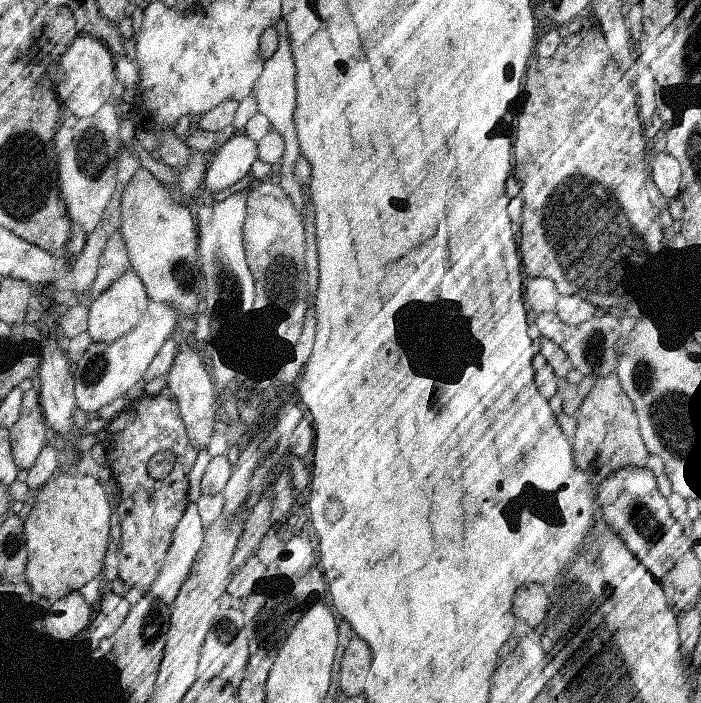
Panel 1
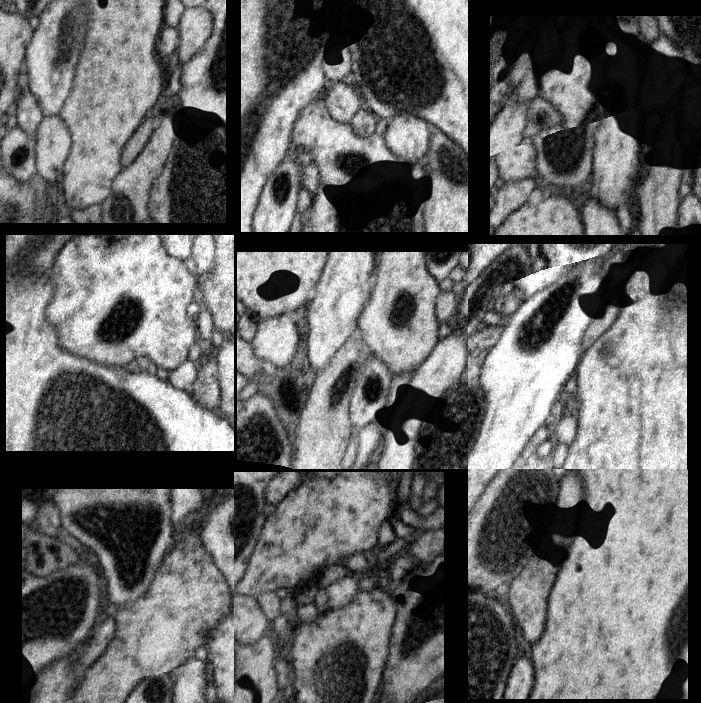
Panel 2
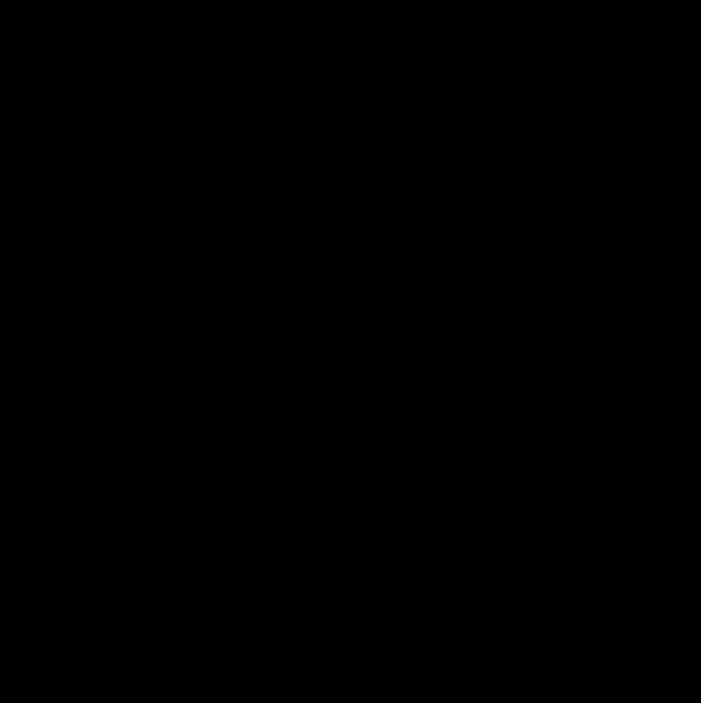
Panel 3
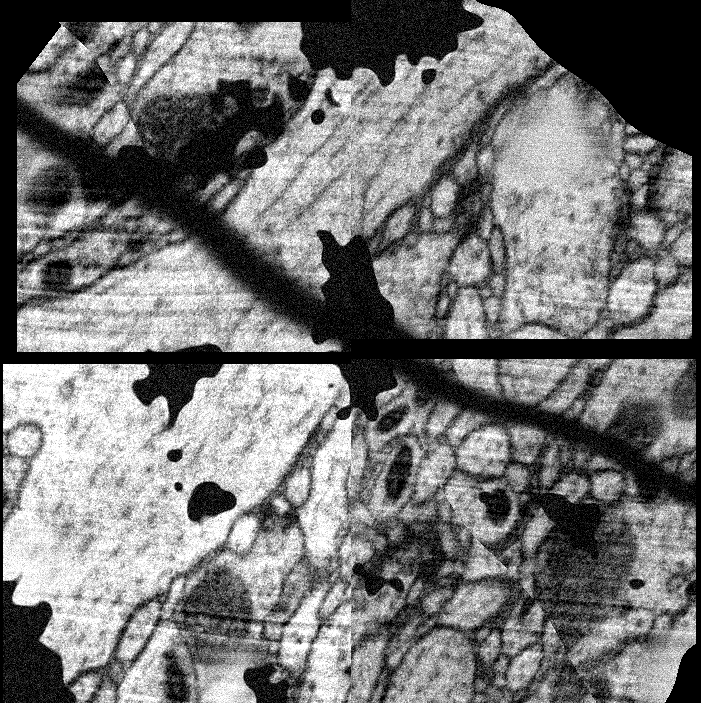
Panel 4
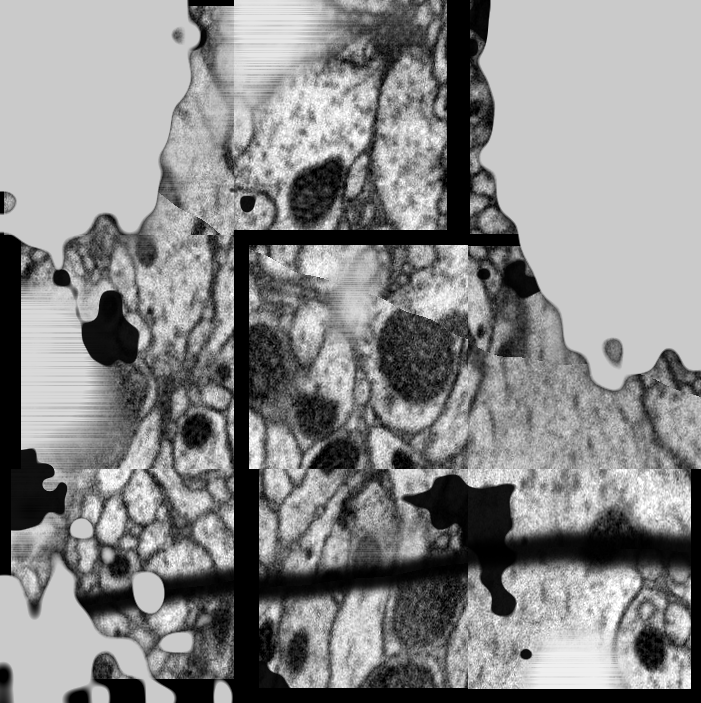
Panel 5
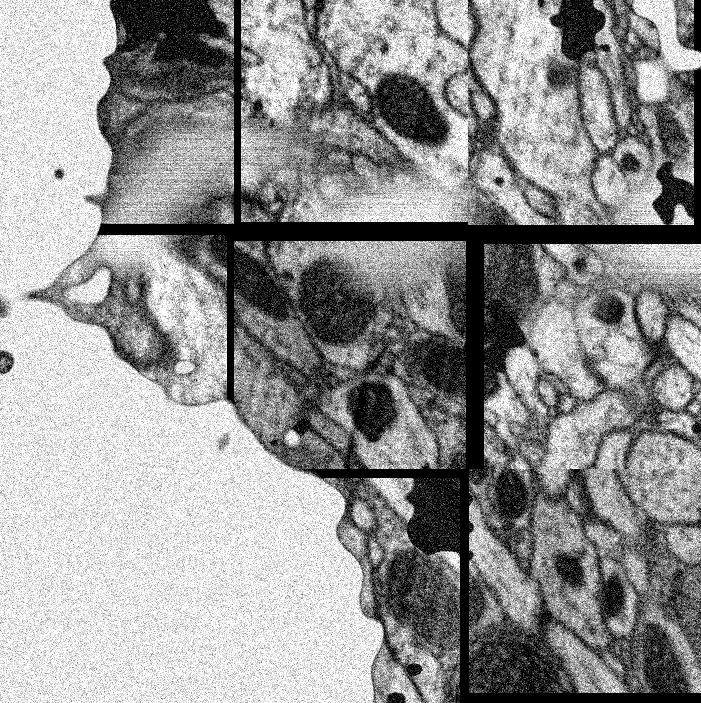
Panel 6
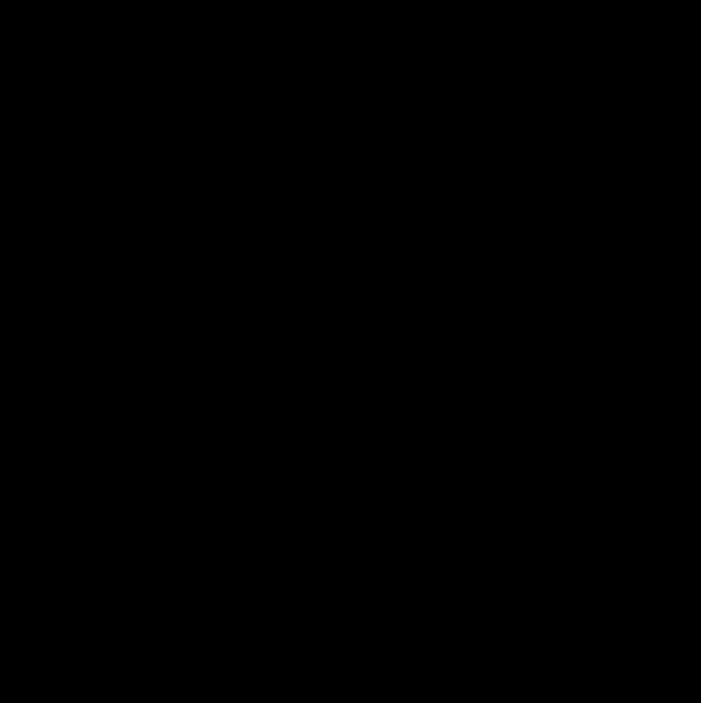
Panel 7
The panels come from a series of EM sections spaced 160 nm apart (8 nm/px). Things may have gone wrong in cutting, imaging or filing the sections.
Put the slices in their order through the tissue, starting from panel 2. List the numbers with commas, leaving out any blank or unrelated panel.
2, 6, 5, 4, 1

